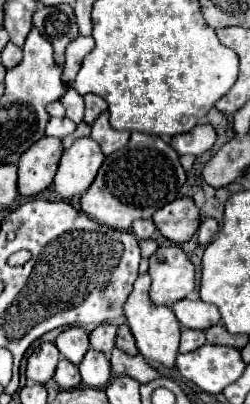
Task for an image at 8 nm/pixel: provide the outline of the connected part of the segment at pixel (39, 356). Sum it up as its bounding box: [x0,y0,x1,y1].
[27,342,59,384]

